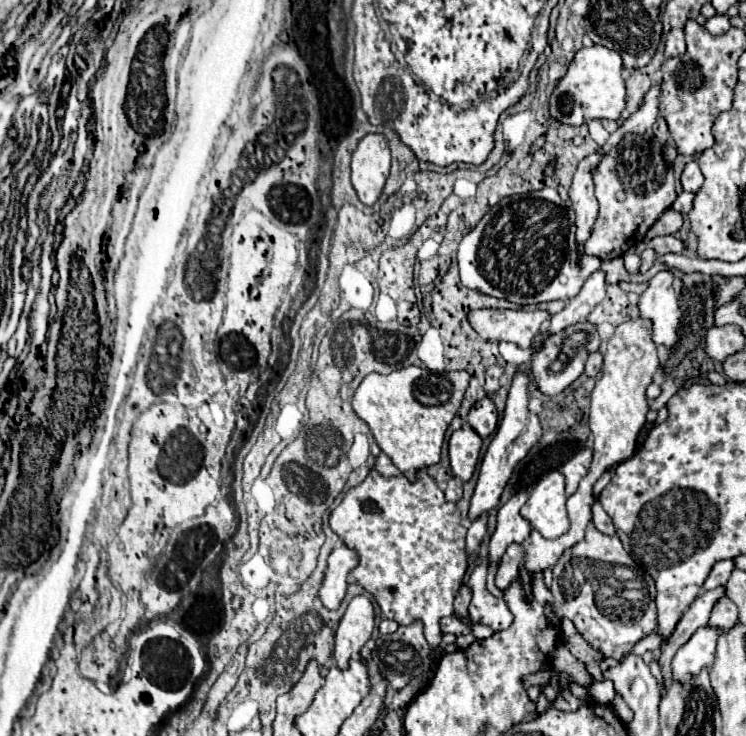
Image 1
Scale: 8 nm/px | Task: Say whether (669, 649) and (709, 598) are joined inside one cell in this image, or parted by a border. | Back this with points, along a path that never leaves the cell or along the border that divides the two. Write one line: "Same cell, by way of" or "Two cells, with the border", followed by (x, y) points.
Same cell, by way of (682, 638)

